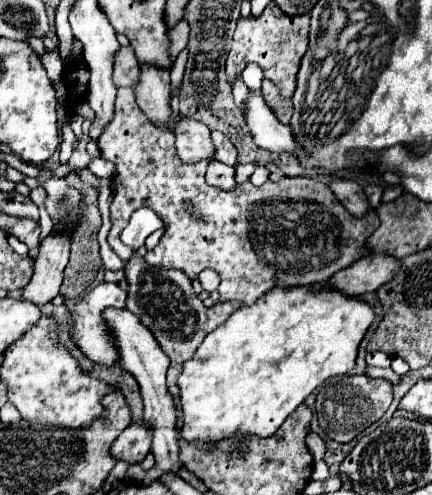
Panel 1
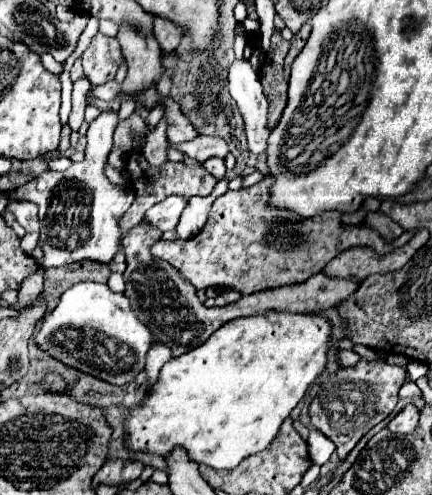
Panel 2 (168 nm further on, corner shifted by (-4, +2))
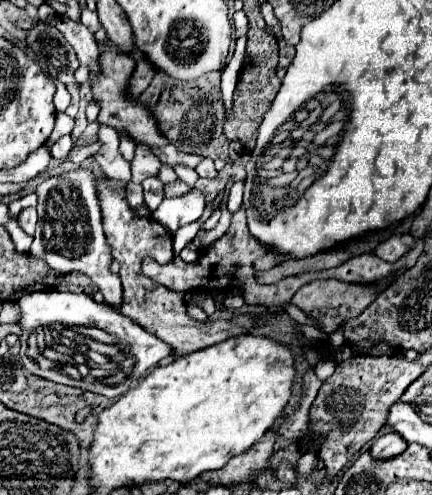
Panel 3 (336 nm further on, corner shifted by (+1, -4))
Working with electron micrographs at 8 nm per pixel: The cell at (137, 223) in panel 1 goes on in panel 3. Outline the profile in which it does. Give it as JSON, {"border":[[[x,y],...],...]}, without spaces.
{"border":[[[193,190],[193,194],[187,194],[187,196],[165,198],[159,204],[159,208],[153,210],[151,216],[173,234],[181,226],[197,220],[203,214],[203,208],[205,208],[203,194],[199,190]]]}

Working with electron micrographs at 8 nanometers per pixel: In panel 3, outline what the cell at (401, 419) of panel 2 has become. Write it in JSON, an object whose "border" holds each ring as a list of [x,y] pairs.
{"border":[[[387,432],[387,434],[383,434],[383,436],[379,436],[379,438],[375,440],[375,444],[371,446],[369,452],[371,452],[373,456],[377,456],[379,460],[385,460],[385,458],[389,458],[389,456],[401,454],[405,448],[407,448],[407,442],[405,442],[397,432]]]}

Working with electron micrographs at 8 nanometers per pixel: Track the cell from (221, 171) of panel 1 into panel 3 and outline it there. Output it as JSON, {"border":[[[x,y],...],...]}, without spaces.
{"border":[[[205,158],[205,160],[195,168],[195,172],[197,172],[201,178],[215,178],[215,176],[217,176],[217,170],[215,170],[211,158]]]}

